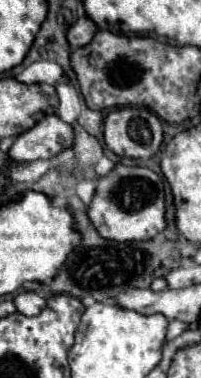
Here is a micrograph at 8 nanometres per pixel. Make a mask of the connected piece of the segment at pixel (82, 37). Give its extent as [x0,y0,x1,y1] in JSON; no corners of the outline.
[68,16,98,48]

